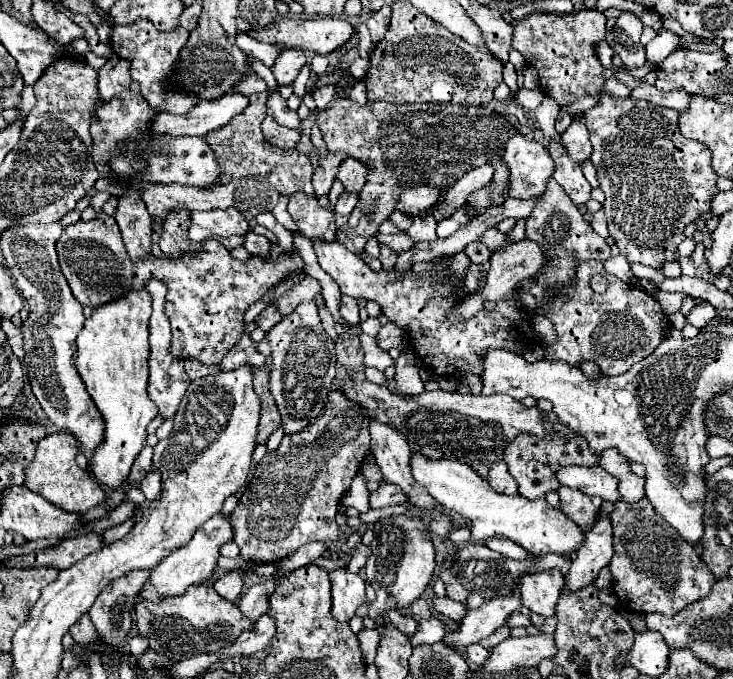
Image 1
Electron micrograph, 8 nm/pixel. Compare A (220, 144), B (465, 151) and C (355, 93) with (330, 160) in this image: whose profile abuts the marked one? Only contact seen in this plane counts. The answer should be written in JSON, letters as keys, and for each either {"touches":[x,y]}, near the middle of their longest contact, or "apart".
{"A":{"touches":[312,182]},"B":{"touches":[338,152]},"C":"apart"}

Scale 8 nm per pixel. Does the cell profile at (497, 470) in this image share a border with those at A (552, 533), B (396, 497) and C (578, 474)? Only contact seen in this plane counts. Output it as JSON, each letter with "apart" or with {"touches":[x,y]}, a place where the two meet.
{"A":{"touches":[498,491]},"B":"apart","C":"apart"}

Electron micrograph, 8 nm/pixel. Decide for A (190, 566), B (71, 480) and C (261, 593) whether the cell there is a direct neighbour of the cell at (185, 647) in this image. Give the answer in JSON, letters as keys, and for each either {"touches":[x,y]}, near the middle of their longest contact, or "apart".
{"A":{"touches":[174,595]},"B":"apart","C":{"touches":[244,615]}}

